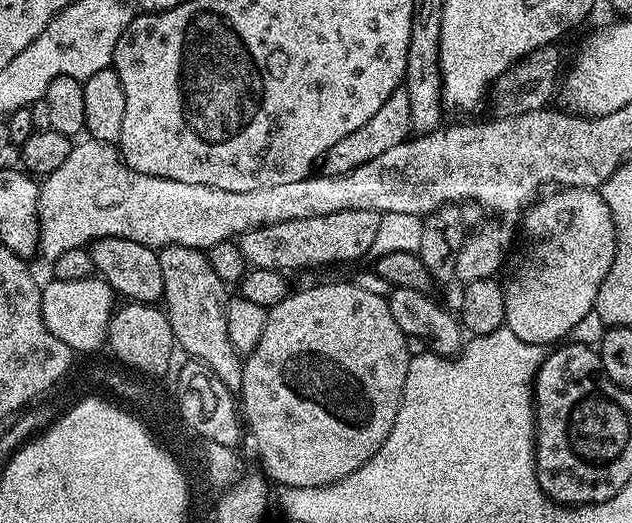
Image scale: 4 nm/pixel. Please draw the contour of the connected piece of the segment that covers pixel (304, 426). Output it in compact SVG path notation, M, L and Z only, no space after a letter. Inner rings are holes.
M323 283L320 287L307 287L304 291L292 290L277 306L270 308L265 321L265 329L261 333L261 341L257 341L257 349L246 356L243 365L243 389L241 392L241 415L245 420L245 427L251 430L255 438L255 447L259 450L259 459L263 462L262 470L272 480L273 478L283 487L330 487L339 479L344 479L353 473L389 437L393 429L393 421L397 421L397 409L401 405L401 397L405 389L405 373L409 369L411 355L405 349L405 335L393 321L393 313L389 313L386 298L367 287L358 287L355 283Z

